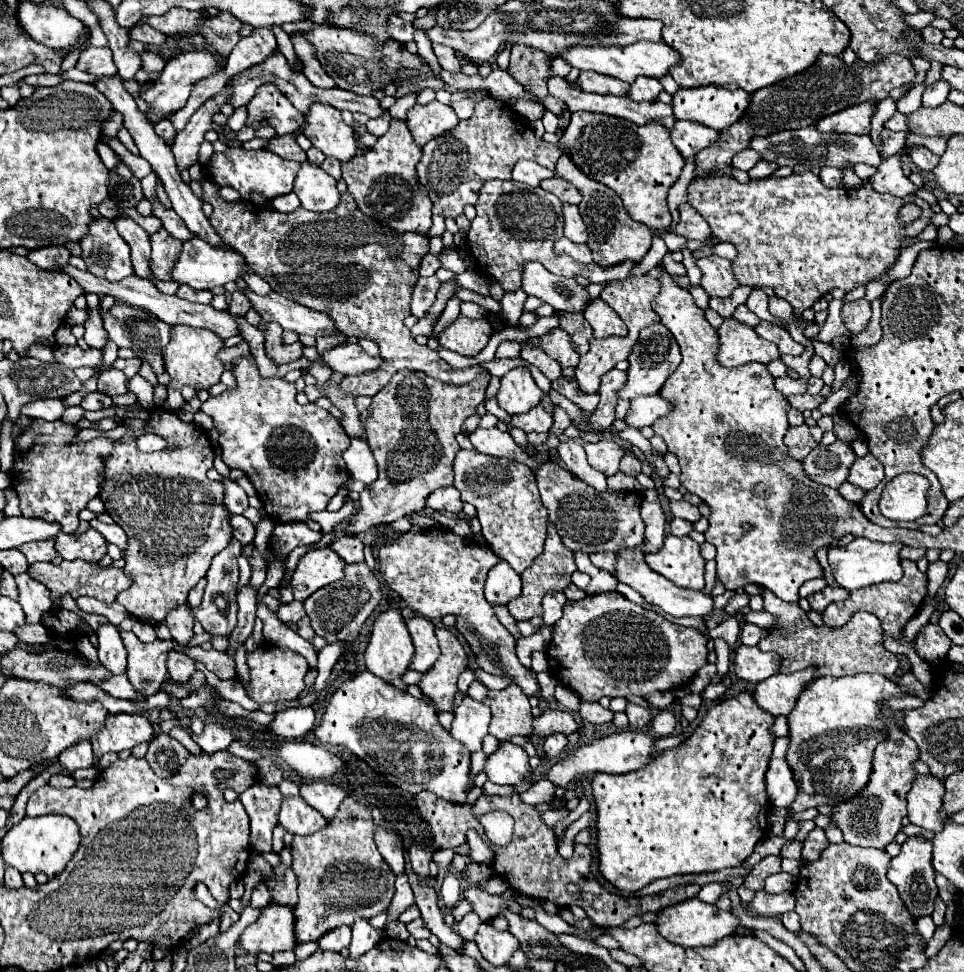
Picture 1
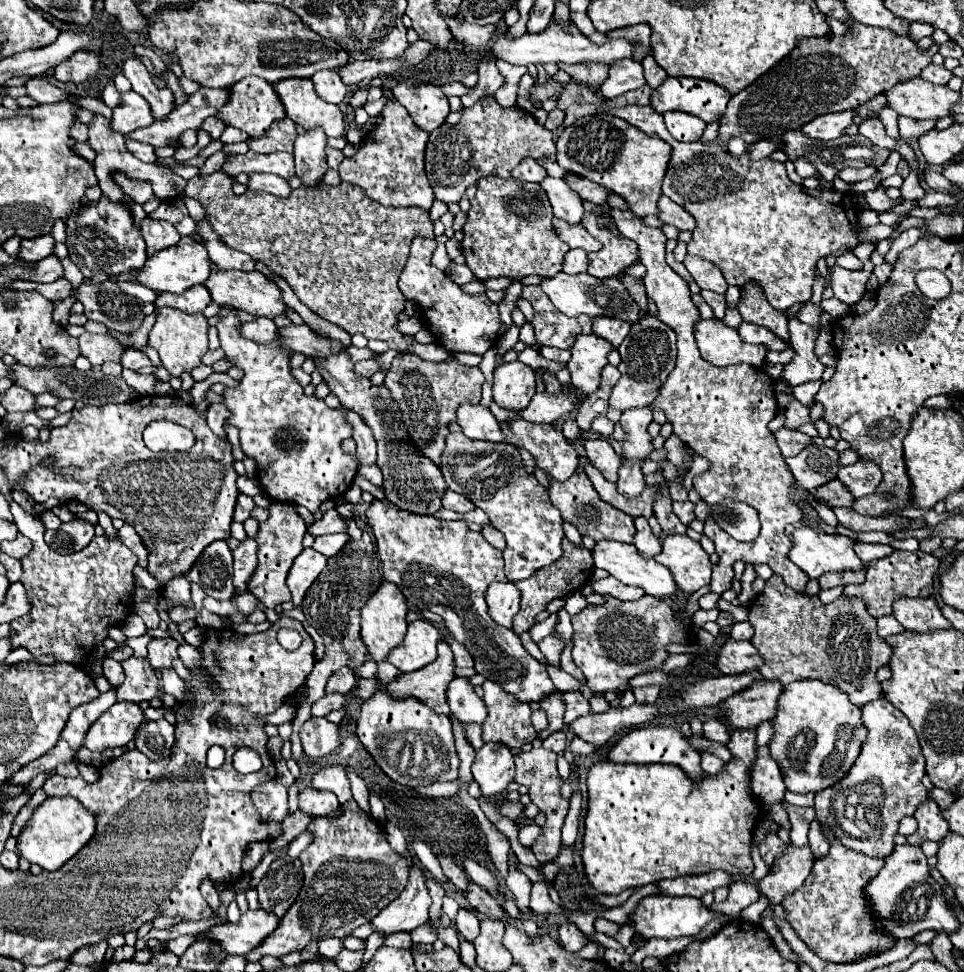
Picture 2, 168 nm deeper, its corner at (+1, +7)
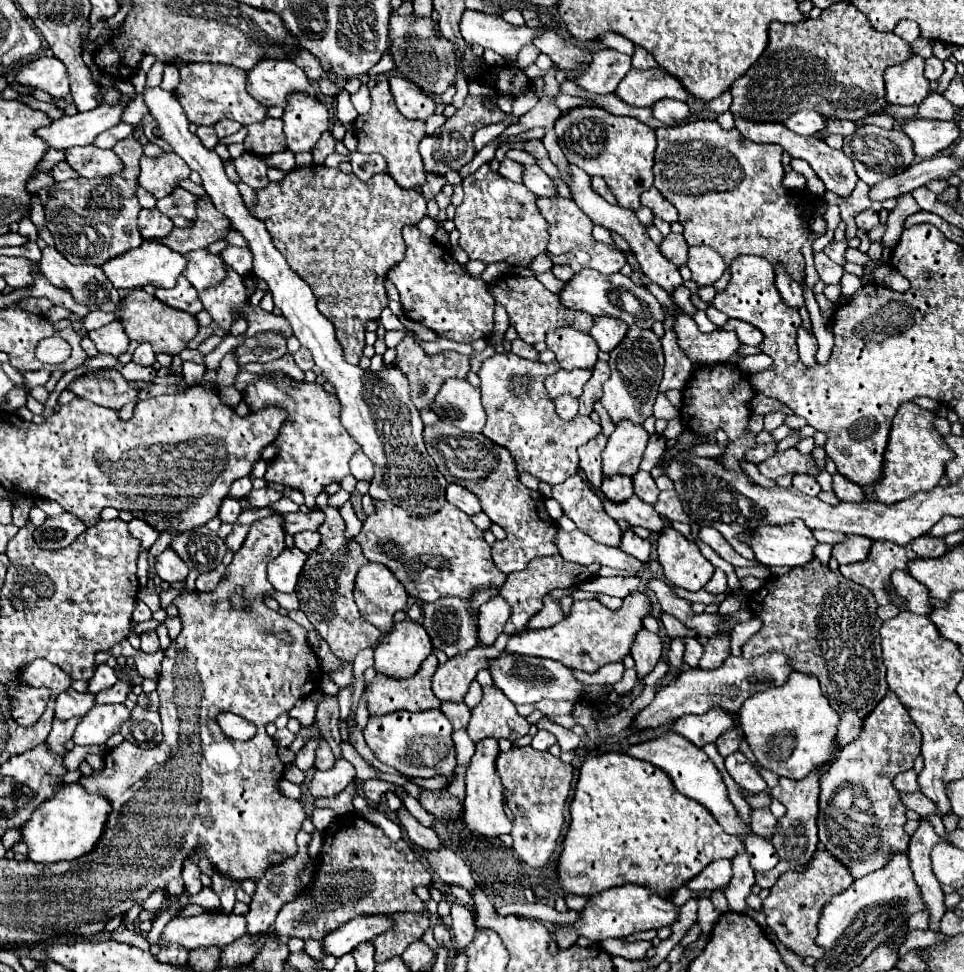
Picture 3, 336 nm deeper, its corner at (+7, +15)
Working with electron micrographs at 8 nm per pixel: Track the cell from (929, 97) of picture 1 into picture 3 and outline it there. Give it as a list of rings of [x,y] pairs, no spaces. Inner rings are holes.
[[[930,57],[930,59],[926,59],[926,67],[924,67],[924,75],[930,79],[930,81],[936,81],[936,79],[940,79],[940,75],[944,73],[944,65],[942,65],[942,61],[940,59],[936,59],[936,57]]]

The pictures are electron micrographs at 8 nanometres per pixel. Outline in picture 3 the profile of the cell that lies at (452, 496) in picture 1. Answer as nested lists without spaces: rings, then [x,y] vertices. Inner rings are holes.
[[[450,483],[448,489],[446,489],[446,501],[452,503],[454,507],[462,509],[466,515],[476,515],[476,513],[482,511],[474,493],[470,493],[468,489],[464,489],[460,485],[454,485],[454,483]]]

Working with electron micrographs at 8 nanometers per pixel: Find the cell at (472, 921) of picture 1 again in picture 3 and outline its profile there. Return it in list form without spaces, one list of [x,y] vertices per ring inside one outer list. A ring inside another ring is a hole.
[[[452,903],[450,917],[452,917],[452,935],[454,935],[454,943],[456,943],[460,949],[464,949],[464,947],[472,941],[474,931],[476,931],[474,913],[472,913],[472,909],[468,909],[466,905]]]

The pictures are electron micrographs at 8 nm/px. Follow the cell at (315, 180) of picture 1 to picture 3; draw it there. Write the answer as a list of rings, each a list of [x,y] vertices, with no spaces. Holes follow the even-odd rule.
[[[294,93],[282,115],[284,135],[292,153],[312,151],[320,135],[328,129],[328,109],[306,93]]]

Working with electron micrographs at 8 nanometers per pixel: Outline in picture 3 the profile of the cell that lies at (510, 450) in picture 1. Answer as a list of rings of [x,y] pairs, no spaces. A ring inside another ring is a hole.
[[[448,379],[440,387],[432,409],[442,421],[456,425],[464,433],[480,433],[486,423],[480,391],[462,379]]]

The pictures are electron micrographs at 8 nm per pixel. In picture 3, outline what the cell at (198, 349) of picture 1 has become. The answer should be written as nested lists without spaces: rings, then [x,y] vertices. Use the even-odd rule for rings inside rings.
[[[142,289],[132,291],[128,297],[122,299],[120,305],[120,319],[124,323],[124,329],[130,339],[138,343],[150,343],[154,347],[154,353],[168,353],[178,355],[182,349],[188,347],[188,343],[198,335],[198,321],[194,315],[188,315],[184,311],[172,309],[158,301],[154,295],[144,293]]]

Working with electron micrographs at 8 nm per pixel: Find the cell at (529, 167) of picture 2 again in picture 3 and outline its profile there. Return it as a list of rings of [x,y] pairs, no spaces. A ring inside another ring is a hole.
[[[504,159],[500,163],[500,169],[498,173],[510,181],[516,181],[516,183],[522,183],[522,171],[524,171],[524,165],[512,161],[512,159]]]

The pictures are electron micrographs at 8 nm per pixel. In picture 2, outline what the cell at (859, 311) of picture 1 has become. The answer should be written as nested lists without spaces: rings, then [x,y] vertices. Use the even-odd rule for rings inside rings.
[[[868,259],[864,261],[862,271],[846,271],[838,265],[828,265],[830,279],[832,279],[830,287],[834,291],[834,297],[846,305],[858,303],[864,295],[864,287],[866,287],[868,277],[872,275],[872,269],[874,269],[874,265]]]

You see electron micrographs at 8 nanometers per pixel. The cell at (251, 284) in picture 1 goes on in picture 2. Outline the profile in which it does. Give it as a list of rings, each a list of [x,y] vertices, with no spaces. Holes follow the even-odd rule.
[[[208,221],[198,223],[196,229],[202,239],[206,241],[206,249],[210,255],[210,261],[218,267],[218,269],[240,269],[240,271],[254,271],[254,261],[250,255],[242,253],[242,251],[234,251],[228,245],[222,245],[222,241],[218,241],[218,237],[214,235],[214,231],[210,231]]]

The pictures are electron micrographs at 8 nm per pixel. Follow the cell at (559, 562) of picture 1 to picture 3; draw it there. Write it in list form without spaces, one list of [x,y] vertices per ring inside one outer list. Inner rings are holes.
[[[556,554],[550,557],[544,557],[540,563],[530,563],[524,571],[518,573],[510,573],[506,583],[500,587],[500,593],[504,595],[504,599],[512,605],[512,615],[504,625],[504,633],[518,633],[526,629],[526,623],[540,611],[542,607],[542,599],[546,593],[550,593],[553,589],[564,589],[582,581],[588,581],[592,577],[598,575],[600,565],[578,565],[578,563],[568,563],[564,561],[564,557]]]

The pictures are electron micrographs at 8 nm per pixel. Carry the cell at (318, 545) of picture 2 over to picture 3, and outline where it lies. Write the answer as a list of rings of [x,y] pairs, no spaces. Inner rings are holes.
[[[312,531],[298,533],[298,535],[294,535],[294,545],[298,549],[304,549],[306,553],[312,553],[320,545],[320,533],[312,533]]]

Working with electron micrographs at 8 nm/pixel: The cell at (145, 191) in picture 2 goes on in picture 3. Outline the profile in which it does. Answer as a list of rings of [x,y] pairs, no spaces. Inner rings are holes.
[[[94,145],[68,149],[66,161],[80,177],[112,177],[124,171],[124,163],[112,149],[100,149]]]

